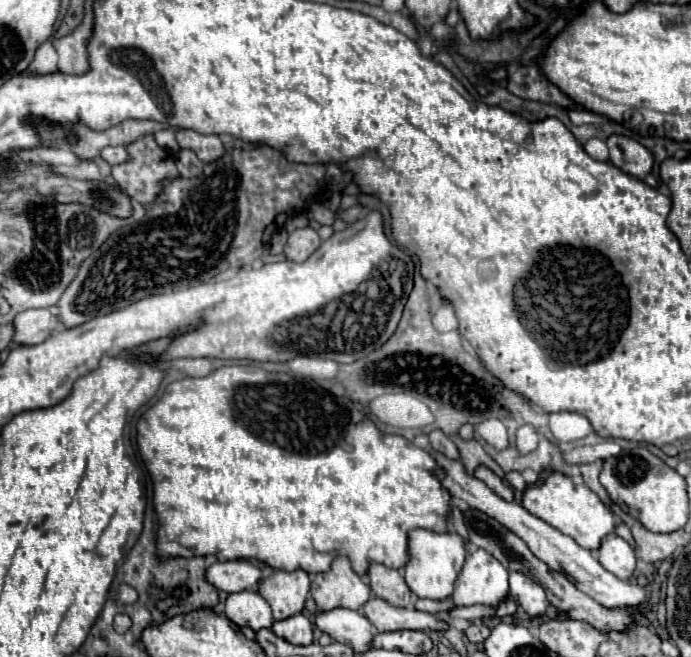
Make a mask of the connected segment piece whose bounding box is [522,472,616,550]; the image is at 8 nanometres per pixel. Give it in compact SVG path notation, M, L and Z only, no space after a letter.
M550 472L544 480L540 480L536 484L528 484L526 490L522 492L522 506L530 514L542 518L552 528L574 538L580 546L584 546L588 550L598 550L600 540L606 534L612 534L614 524L616 524L608 506L602 504L602 500L592 490L588 490L588 486L576 484L570 476L556 474L556 472Z

